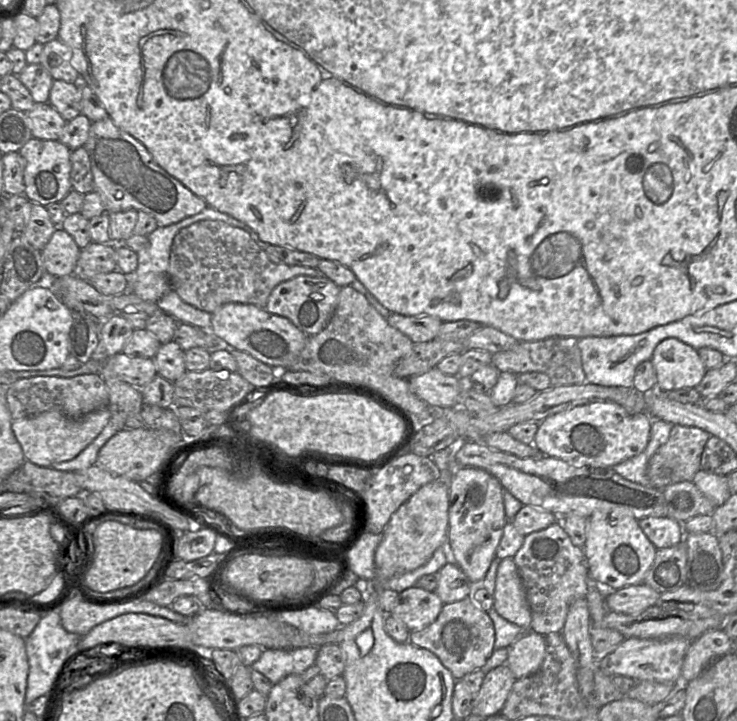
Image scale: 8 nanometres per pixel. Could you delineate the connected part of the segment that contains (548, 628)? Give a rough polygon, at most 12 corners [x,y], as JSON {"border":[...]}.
{"border":[[561,521],[526,535],[512,559],[530,629],[561,633],[587,593],[583,549]]}

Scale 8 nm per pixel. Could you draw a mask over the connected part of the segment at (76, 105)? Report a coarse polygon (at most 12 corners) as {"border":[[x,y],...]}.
{"border":[[54,80],[48,103],[70,121],[81,114],[80,83]]}

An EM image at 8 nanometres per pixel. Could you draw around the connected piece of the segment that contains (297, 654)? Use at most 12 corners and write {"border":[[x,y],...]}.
{"border":[[318,647],[263,649],[251,666],[274,685],[315,664]]}

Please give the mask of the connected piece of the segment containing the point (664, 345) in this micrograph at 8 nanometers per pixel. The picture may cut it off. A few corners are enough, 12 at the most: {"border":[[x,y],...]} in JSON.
{"border":[[676,338],[650,360],[661,392],[695,388],[707,371],[698,351]]}

